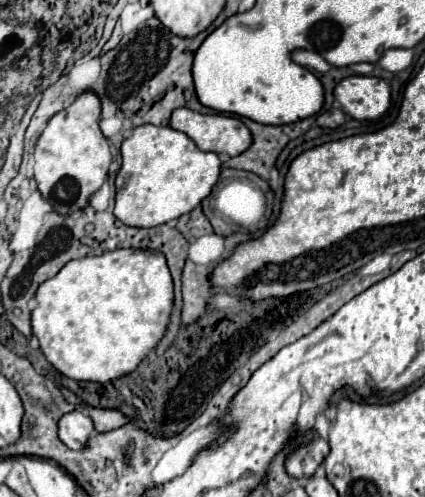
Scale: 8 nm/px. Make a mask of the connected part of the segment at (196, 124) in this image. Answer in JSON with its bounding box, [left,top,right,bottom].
[170,107,252,157]

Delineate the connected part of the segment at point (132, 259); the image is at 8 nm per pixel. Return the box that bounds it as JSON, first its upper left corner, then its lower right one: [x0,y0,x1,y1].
[32,249,172,383]

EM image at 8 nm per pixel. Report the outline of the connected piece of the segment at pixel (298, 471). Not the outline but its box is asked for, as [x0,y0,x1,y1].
[286,437,330,477]

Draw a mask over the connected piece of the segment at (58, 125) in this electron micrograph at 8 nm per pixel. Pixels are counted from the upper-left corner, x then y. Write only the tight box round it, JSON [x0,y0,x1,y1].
[34,91,112,215]

